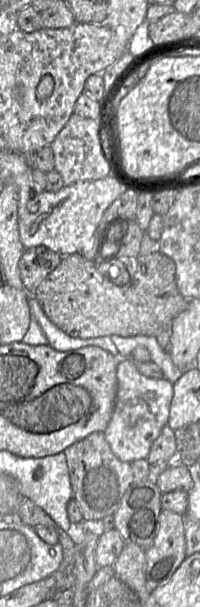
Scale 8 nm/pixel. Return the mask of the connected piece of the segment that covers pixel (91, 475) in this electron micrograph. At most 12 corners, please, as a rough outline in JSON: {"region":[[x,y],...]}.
{"region":[[103,432],[64,450],[85,521],[113,516],[146,459],[119,460]]}

